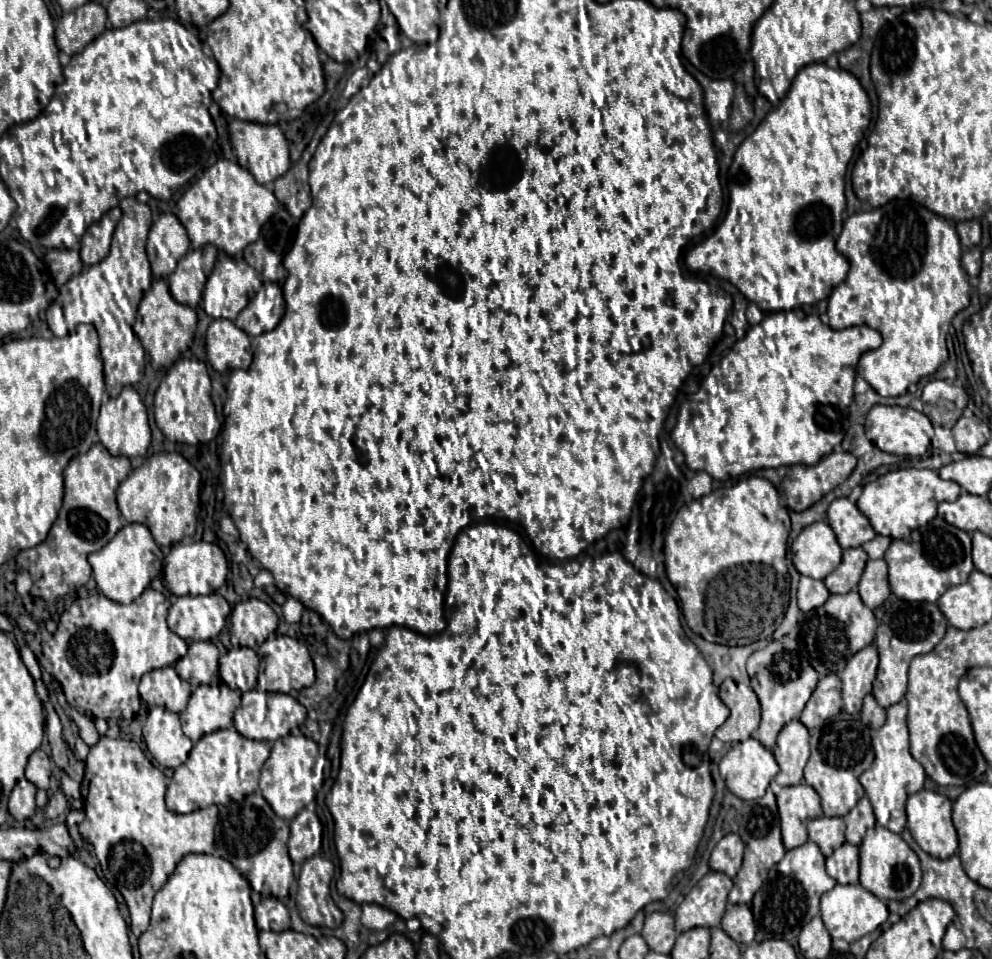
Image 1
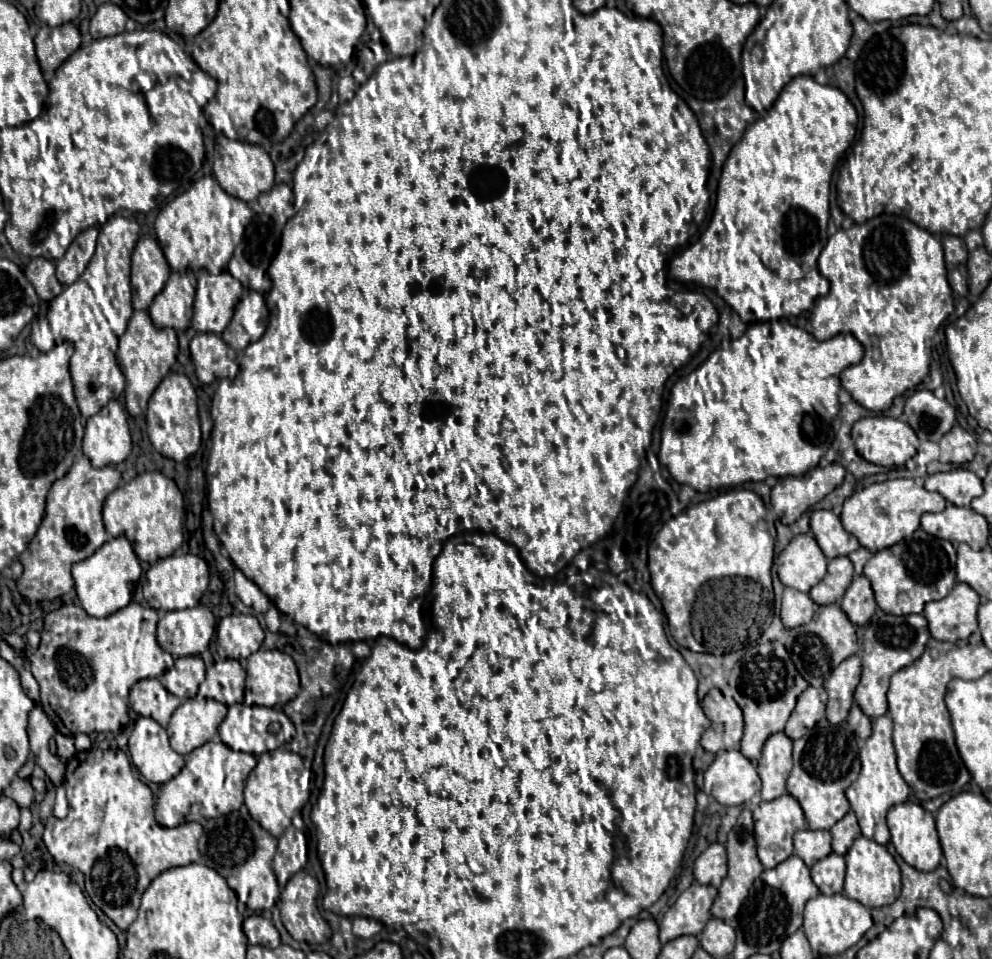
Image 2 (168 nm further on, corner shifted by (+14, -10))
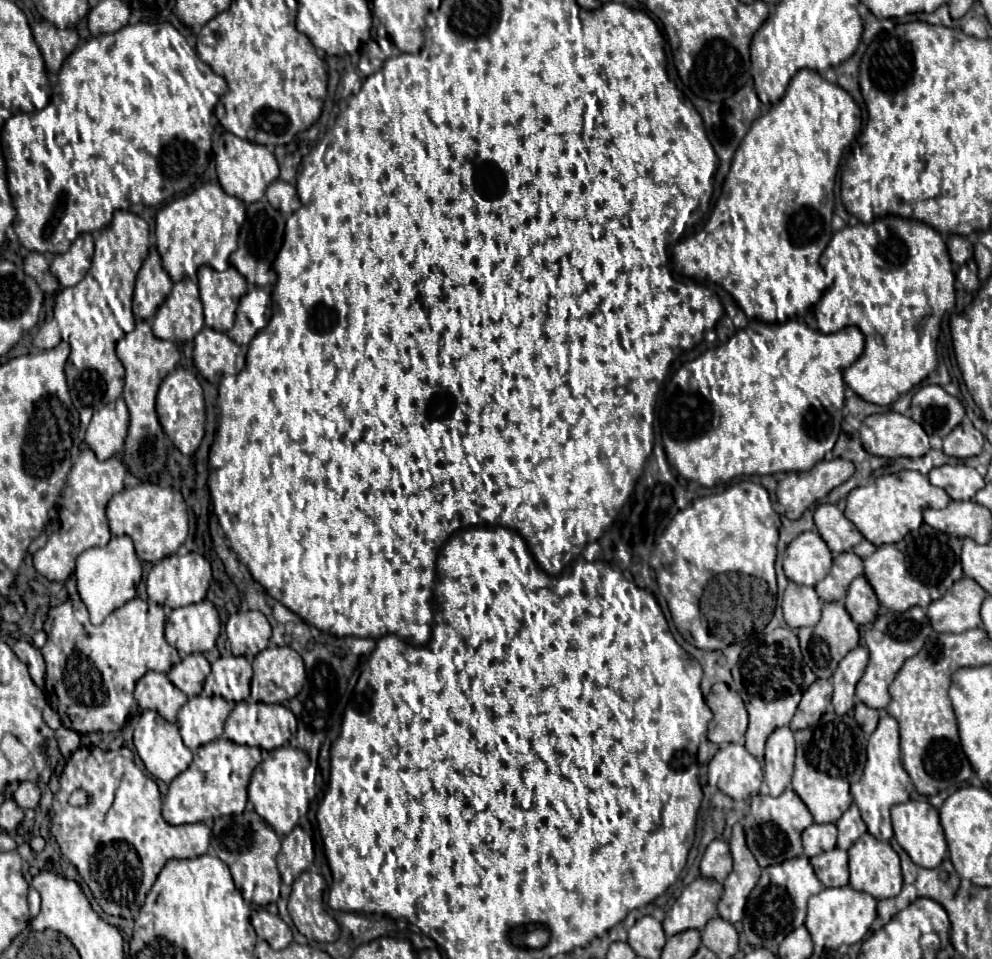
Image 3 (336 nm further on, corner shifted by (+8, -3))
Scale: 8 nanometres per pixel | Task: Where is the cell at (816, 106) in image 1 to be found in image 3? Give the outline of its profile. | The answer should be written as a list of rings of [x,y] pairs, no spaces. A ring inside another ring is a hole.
[[[800,69],[800,73],[796,73],[786,89],[786,95],[784,99],[772,109],[768,111],[766,115],[758,117],[750,131],[746,133],[746,137],[742,139],[740,147],[736,149],[734,153],[734,159],[732,159],[732,167],[730,167],[730,173],[722,185],[722,193],[716,201],[716,207],[712,209],[712,215],[710,219],[706,221],[704,229],[695,234],[687,236],[681,239],[672,250],[673,263],[676,266],[676,270],[683,276],[697,281],[708,280],[712,283],[720,283],[734,299],[736,303],[740,305],[740,309],[746,313],[748,319],[756,319],[756,321],[764,321],[764,323],[780,324],[794,318],[803,318],[806,311],[816,305],[822,297],[822,293],[826,291],[827,287],[830,287],[832,280],[830,280],[822,266],[819,263],[820,255],[822,251],[826,249],[830,237],[832,237],[832,229],[830,229],[830,221],[832,221],[832,209],[834,209],[834,185],[835,179],[838,174],[838,169],[841,165],[840,161],[843,158],[842,153],[844,149],[849,147],[851,143],[856,139],[858,133],[861,130],[861,111],[854,103],[854,99],[850,97],[848,91],[844,91],[842,87],[838,85],[832,85],[828,83],[826,79],[822,79],[816,71],[810,71],[810,69]]]

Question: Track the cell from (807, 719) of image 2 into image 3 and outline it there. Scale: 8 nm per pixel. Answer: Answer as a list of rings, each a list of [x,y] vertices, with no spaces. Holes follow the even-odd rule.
[[[816,679],[803,692],[798,711],[794,719],[790,721],[790,729],[798,731],[798,729],[806,729],[814,725],[828,709],[830,699],[832,699],[832,683],[826,679]]]

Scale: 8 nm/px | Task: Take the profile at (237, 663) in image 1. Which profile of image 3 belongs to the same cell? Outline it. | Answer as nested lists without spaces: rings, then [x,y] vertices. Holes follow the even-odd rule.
[[[218,657],[212,663],[212,675],[216,681],[214,693],[226,701],[246,701],[250,697],[252,667],[244,657]]]

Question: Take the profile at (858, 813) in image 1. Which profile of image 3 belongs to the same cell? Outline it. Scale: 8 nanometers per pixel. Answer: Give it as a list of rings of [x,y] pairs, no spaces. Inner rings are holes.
[[[852,803],[850,805],[850,809],[838,819],[838,823],[836,823],[836,827],[838,827],[838,847],[840,849],[850,849],[850,845],[860,837],[860,835],[864,835],[866,833],[866,825],[864,825],[864,821],[862,821],[862,817],[860,817],[860,813],[858,813],[858,807]]]

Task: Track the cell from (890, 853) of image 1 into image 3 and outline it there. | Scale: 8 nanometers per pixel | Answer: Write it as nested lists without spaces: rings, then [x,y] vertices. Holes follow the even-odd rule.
[[[864,833],[852,849],[848,849],[848,861],[850,861],[850,887],[862,893],[868,893],[876,899],[888,899],[896,897],[902,889],[902,871],[900,871],[900,857],[890,847],[890,843],[878,841],[870,833]]]

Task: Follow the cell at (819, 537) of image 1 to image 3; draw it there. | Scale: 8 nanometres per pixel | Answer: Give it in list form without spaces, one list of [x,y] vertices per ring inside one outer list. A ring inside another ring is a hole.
[[[816,531],[800,533],[786,549],[784,573],[798,585],[814,587],[832,567],[832,553]]]

